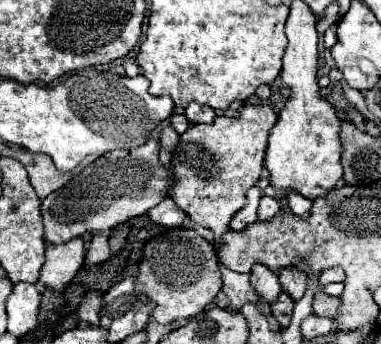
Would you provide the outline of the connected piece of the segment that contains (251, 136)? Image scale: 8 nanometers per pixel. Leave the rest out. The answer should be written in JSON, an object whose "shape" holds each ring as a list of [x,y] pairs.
{"shape":[[[268,101],[262,105],[244,105],[234,119],[216,117],[212,125],[192,125],[180,135],[172,159],[174,187],[170,187],[168,195],[194,223],[212,229],[218,243],[222,233],[230,229],[232,215],[244,207],[246,191],[260,179],[268,131],[274,127],[276,117],[276,109]]]}

